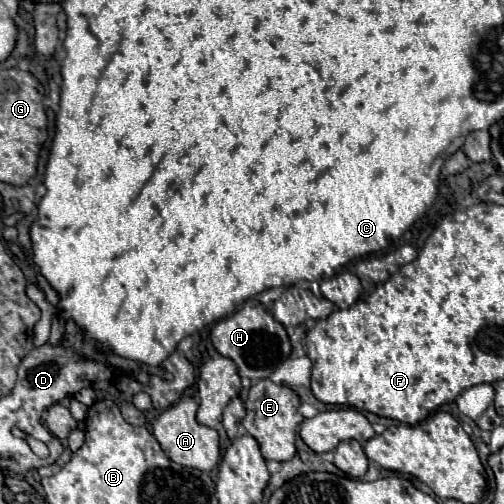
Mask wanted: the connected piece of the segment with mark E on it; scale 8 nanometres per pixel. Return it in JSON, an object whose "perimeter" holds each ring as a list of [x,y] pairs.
{"perimeter":[[[259,380],[251,386],[249,396],[245,400],[247,414],[241,424],[259,442],[265,460],[287,462],[293,458],[297,424],[303,420],[303,416],[297,412],[297,406],[299,406],[299,396],[287,386],[273,384],[271,380]]]}

